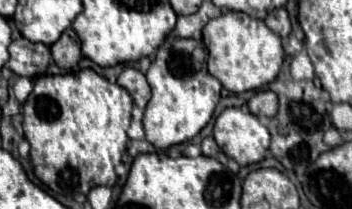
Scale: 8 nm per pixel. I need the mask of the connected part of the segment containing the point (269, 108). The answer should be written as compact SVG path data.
M261 90L257 92L251 100L249 100L249 110L255 116L267 116L273 118L279 110L279 98L275 92L271 90Z

